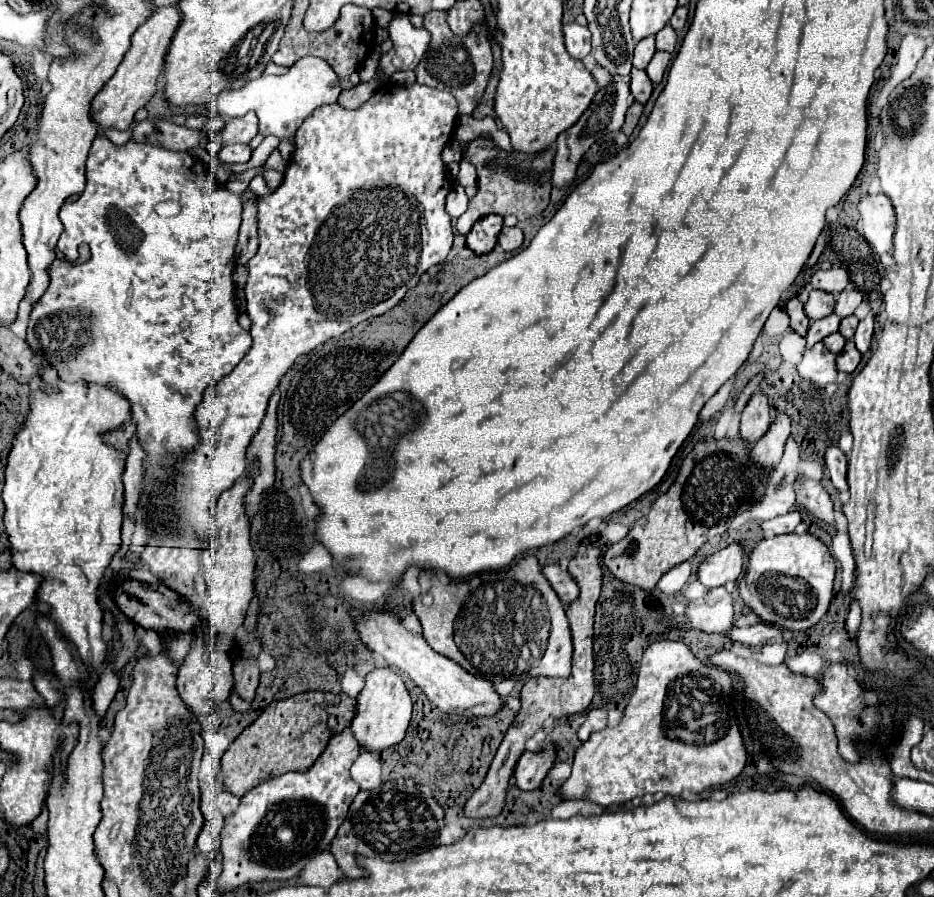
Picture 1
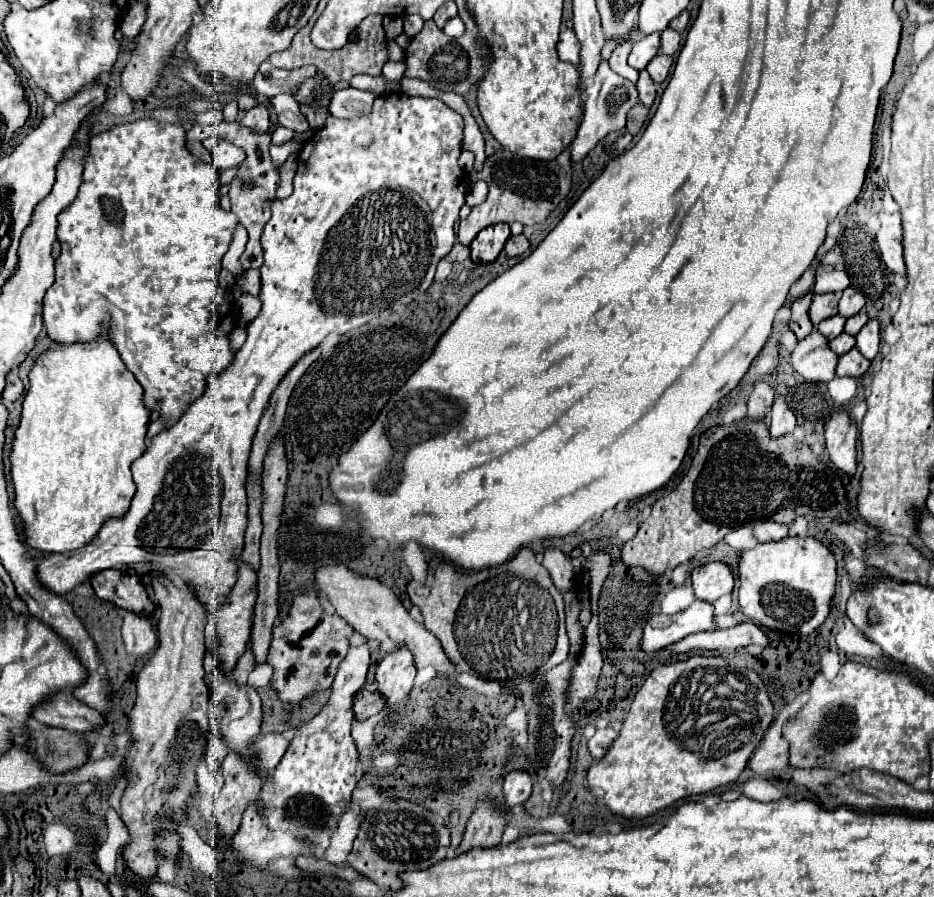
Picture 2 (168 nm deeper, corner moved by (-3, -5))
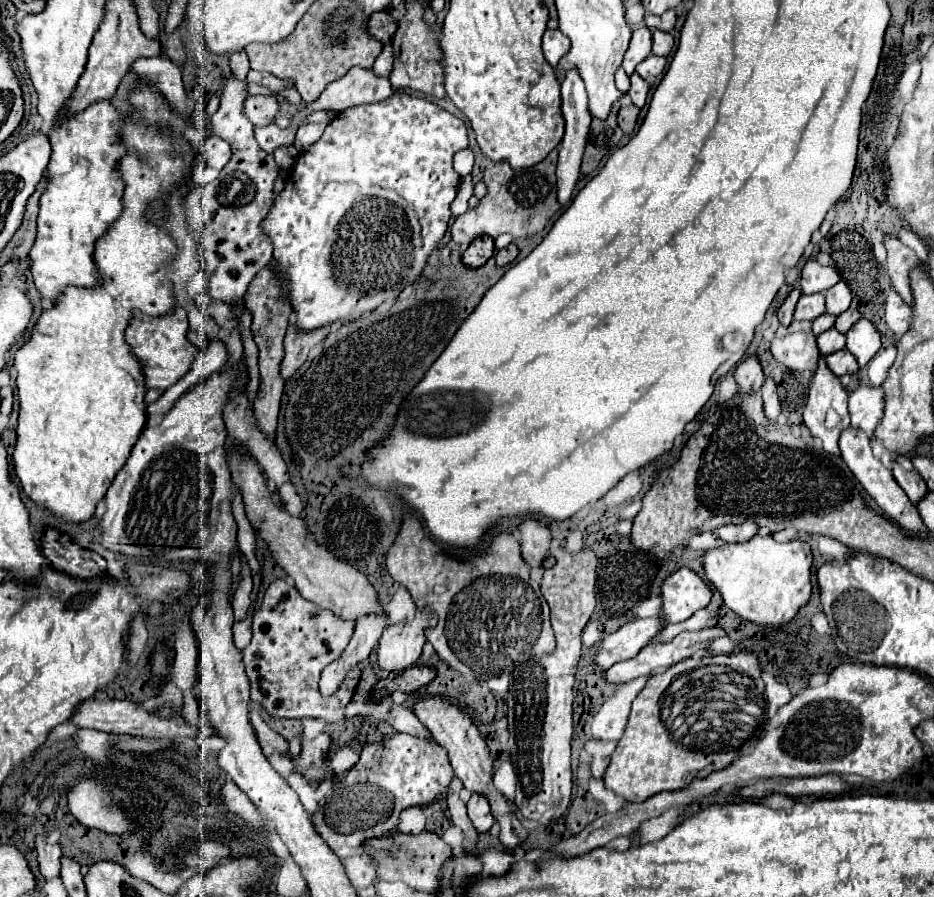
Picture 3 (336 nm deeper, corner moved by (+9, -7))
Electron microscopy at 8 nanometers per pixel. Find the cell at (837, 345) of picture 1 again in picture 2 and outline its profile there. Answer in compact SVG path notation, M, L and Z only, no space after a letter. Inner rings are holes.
M840 333L836 339L830 341L830 347L832 347L832 351L836 355L844 355L844 353L848 353L854 347L854 343L856 343L854 337L850 337L848 333Z

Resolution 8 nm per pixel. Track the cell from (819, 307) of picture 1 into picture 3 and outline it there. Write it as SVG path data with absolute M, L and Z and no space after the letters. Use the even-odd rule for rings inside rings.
M822 293L802 295L800 301L798 301L798 305L796 305L794 319L798 319L798 321L802 321L802 319L814 321L814 319L820 317L824 311L826 311L826 305L824 305L824 295L822 295Z

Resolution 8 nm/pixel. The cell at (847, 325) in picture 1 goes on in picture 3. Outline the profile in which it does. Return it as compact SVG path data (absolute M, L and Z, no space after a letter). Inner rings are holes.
M848 309L848 311L844 311L840 317L836 317L834 327L836 327L840 333L846 333L860 317L862 317L862 315L860 315L856 309Z

